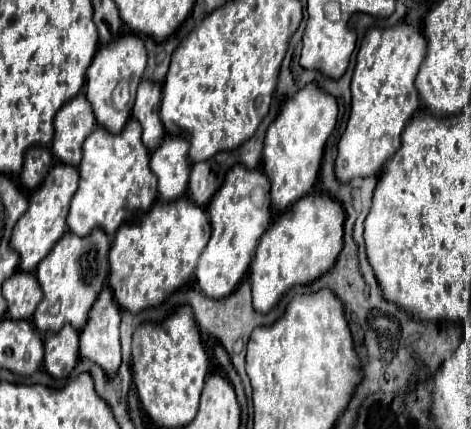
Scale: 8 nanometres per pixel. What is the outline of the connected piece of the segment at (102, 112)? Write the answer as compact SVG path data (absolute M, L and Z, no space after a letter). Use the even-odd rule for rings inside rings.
M121 35L121 37L109 41L107 45L101 45L97 49L91 67L87 69L87 83L85 83L85 95L87 95L87 101L91 101L91 107L95 109L97 125L109 129L111 133L119 133L123 129L123 125L131 117L131 107L135 101L135 89L137 89L139 81L143 79L145 65L147 65L147 51L145 51L145 45L143 45L139 35ZM123 79L129 81L129 85L131 85L131 99L123 111L115 111L111 105L111 93L113 93L115 85Z

